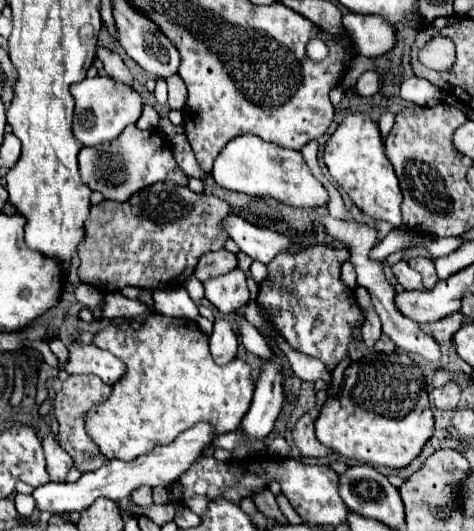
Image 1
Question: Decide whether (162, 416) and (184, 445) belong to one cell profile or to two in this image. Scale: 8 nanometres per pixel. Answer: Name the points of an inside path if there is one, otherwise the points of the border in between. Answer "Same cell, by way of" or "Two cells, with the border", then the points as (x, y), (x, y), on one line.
Two cells, with the border (128, 462), (155, 449), (155, 446), (174, 442), (175, 438), (179, 437), (179, 434), (200, 423), (210, 424), (213, 436), (215, 437)

